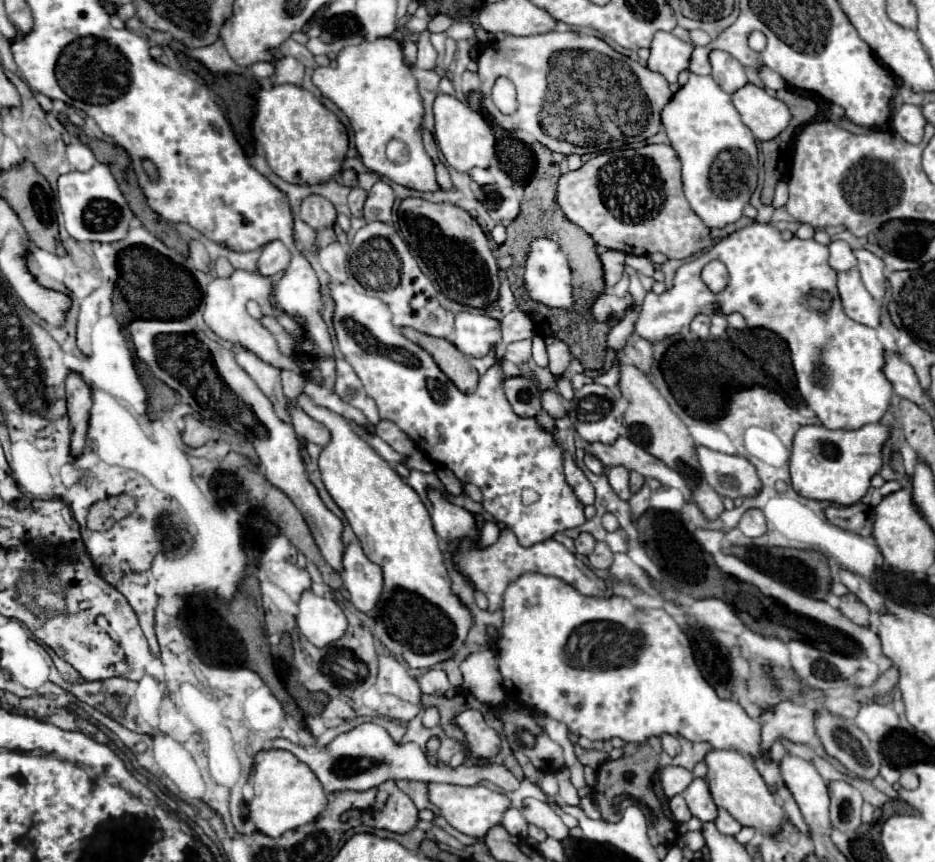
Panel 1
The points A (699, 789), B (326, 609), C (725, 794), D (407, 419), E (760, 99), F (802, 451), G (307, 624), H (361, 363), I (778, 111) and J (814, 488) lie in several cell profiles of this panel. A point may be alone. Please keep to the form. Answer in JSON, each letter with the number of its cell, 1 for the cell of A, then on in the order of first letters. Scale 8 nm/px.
{"A":1,"B":2,"C":3,"D":4,"E":5,"F":6,"G":2,"H":4,"I":5,"J":6}

